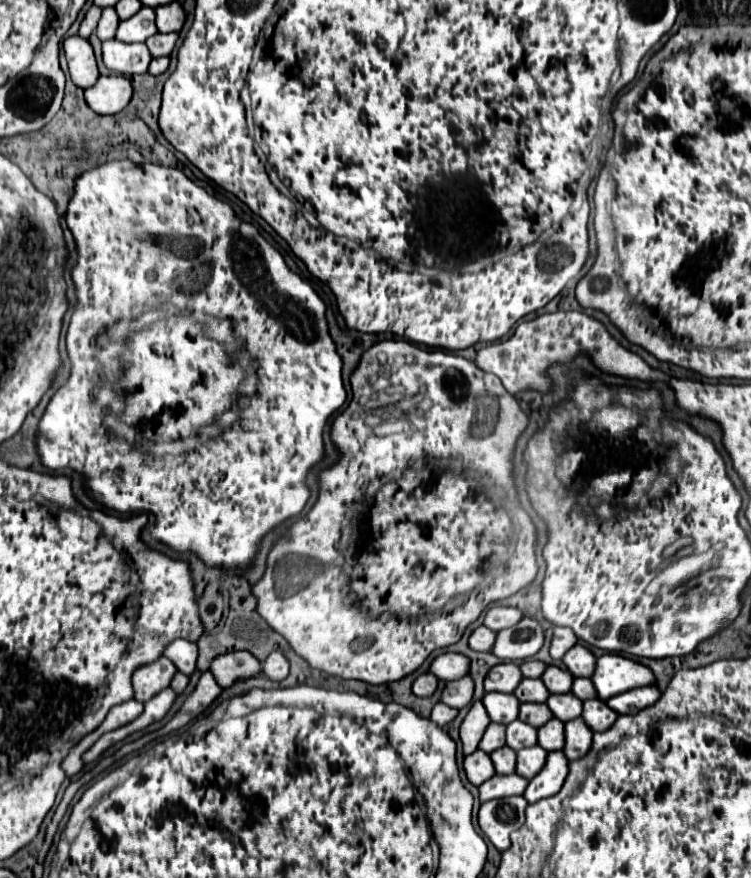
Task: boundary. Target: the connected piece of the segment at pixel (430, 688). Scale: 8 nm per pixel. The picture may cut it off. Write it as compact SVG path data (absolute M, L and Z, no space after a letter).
M424 673L424 675L420 675L420 677L414 679L412 691L418 697L430 697L436 691L436 685L438 685L438 679L432 673Z

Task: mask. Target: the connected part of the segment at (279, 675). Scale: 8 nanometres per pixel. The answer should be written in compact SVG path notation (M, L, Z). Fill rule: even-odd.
M272 651L262 663L262 671L272 681L282 681L288 675L288 659L280 651Z

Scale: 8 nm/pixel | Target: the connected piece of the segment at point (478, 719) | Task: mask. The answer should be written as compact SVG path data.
M474 701L468 715L464 717L464 721L460 725L460 739L464 745L464 755L470 755L478 749L478 743L488 725L490 725L490 717L488 717L482 701Z

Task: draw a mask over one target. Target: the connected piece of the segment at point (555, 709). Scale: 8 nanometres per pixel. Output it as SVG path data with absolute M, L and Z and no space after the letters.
M562 693L562 695L550 695L546 705L550 707L550 711L554 713L556 719L560 719L562 723L576 719L582 713L582 701L572 695L572 693Z

